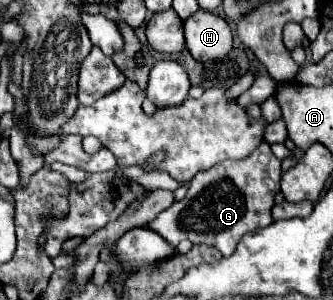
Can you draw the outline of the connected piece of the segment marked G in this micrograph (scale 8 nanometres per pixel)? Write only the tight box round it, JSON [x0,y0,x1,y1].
[147,141,281,257]

